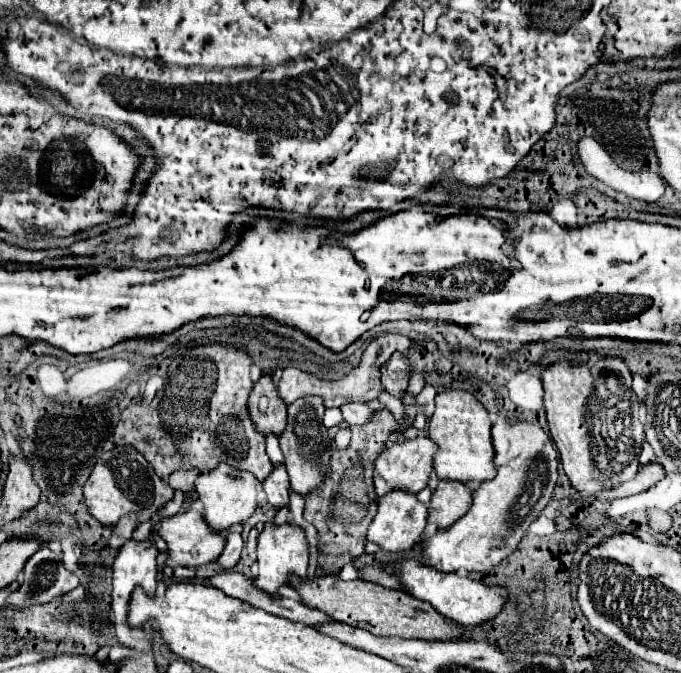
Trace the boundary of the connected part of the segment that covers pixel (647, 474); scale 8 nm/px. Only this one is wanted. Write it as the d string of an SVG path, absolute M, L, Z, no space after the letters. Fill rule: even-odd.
M647 464L647 466L641 466L641 468L639 468L639 472L637 472L637 476L635 476L633 480L627 480L627 482L623 482L623 484L619 484L617 488L599 492L597 498L599 498L599 500L627 498L627 496L645 492L647 488L651 488L653 484L657 484L661 478L663 478L663 468L661 468L661 464Z

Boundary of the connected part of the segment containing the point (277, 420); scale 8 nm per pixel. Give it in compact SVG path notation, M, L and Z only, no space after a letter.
M271 374L259 378L249 394L249 416L261 434L281 436L287 426L287 406L277 398Z

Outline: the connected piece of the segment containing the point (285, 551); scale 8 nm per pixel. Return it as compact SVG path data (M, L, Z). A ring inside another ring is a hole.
M267 522L265 530L259 534L257 564L259 564L257 588L265 590L271 596L279 596L279 588L289 586L291 576L299 576L299 578L307 576L309 544L305 540L305 532L299 526L291 526L291 524L273 526L273 522Z

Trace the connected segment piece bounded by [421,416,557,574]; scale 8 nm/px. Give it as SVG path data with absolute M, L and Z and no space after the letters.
M499 416L493 424L493 450L495 458L493 464L497 468L497 476L489 482L483 482L473 490L473 504L469 512L459 518L451 528L439 530L435 536L423 542L423 560L421 564L431 566L439 572L483 572L487 574L491 568L501 564L505 558L509 558L521 538L525 536L529 524L541 514L541 510L547 506L553 486L557 480L557 450L551 442L551 436L543 432L541 426L527 424L527 422L509 422L507 418Z

